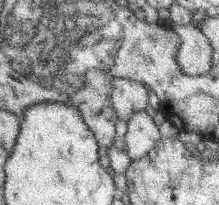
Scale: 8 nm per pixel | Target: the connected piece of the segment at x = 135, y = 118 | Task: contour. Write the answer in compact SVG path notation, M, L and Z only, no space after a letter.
M136 112L127 122L125 152L133 162L145 158L161 140L159 126L147 112Z

